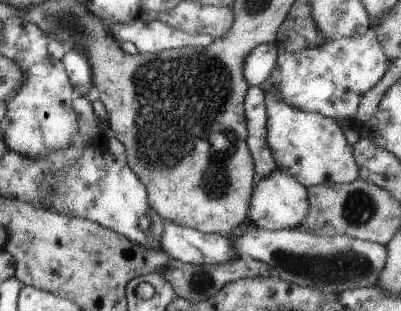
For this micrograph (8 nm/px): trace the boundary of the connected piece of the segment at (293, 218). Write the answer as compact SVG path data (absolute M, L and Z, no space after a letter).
M275 169L270 175L256 182L250 200L248 219L255 228L278 231L298 227L304 221L309 210L306 187L288 171Z

